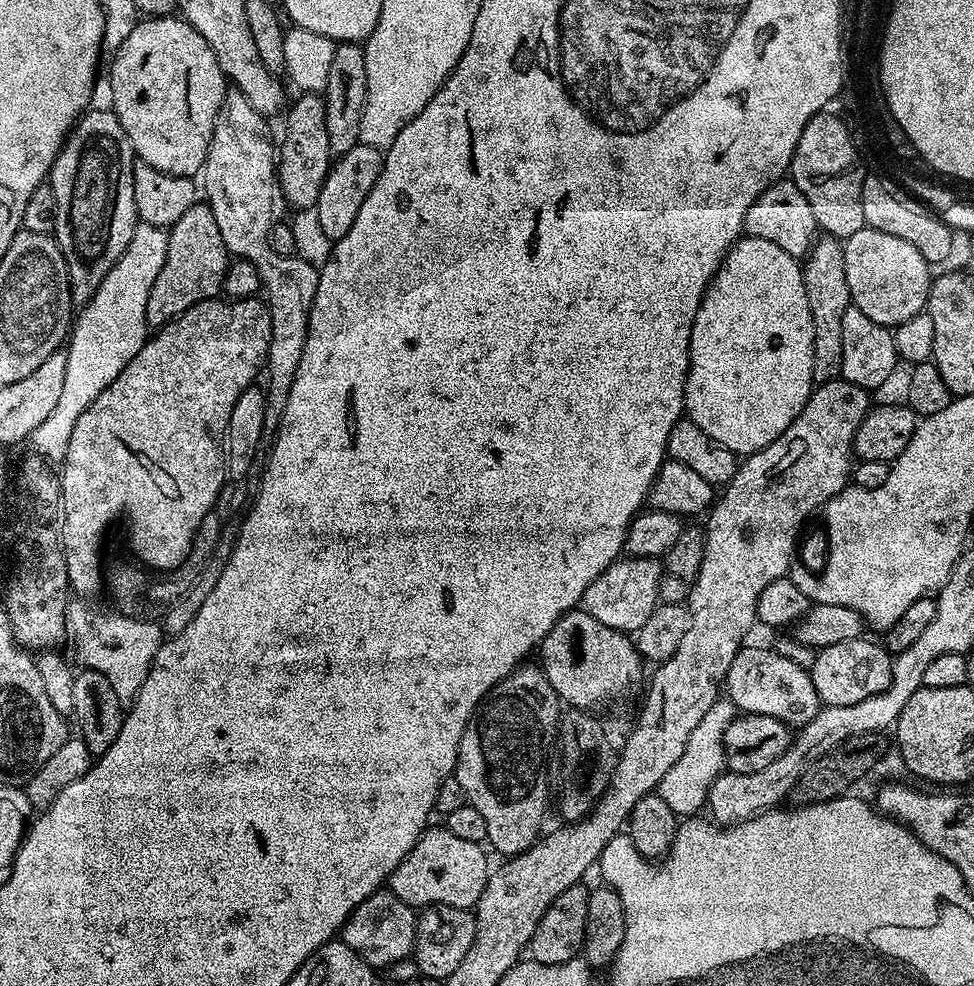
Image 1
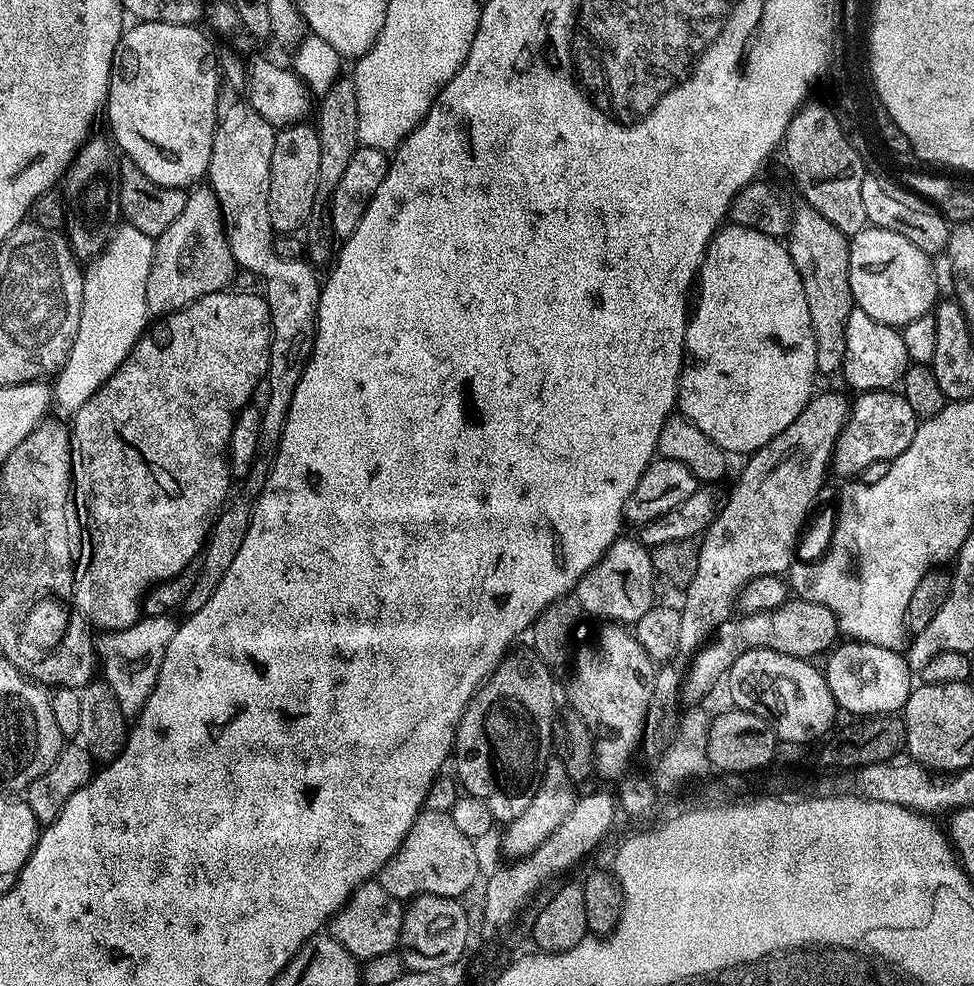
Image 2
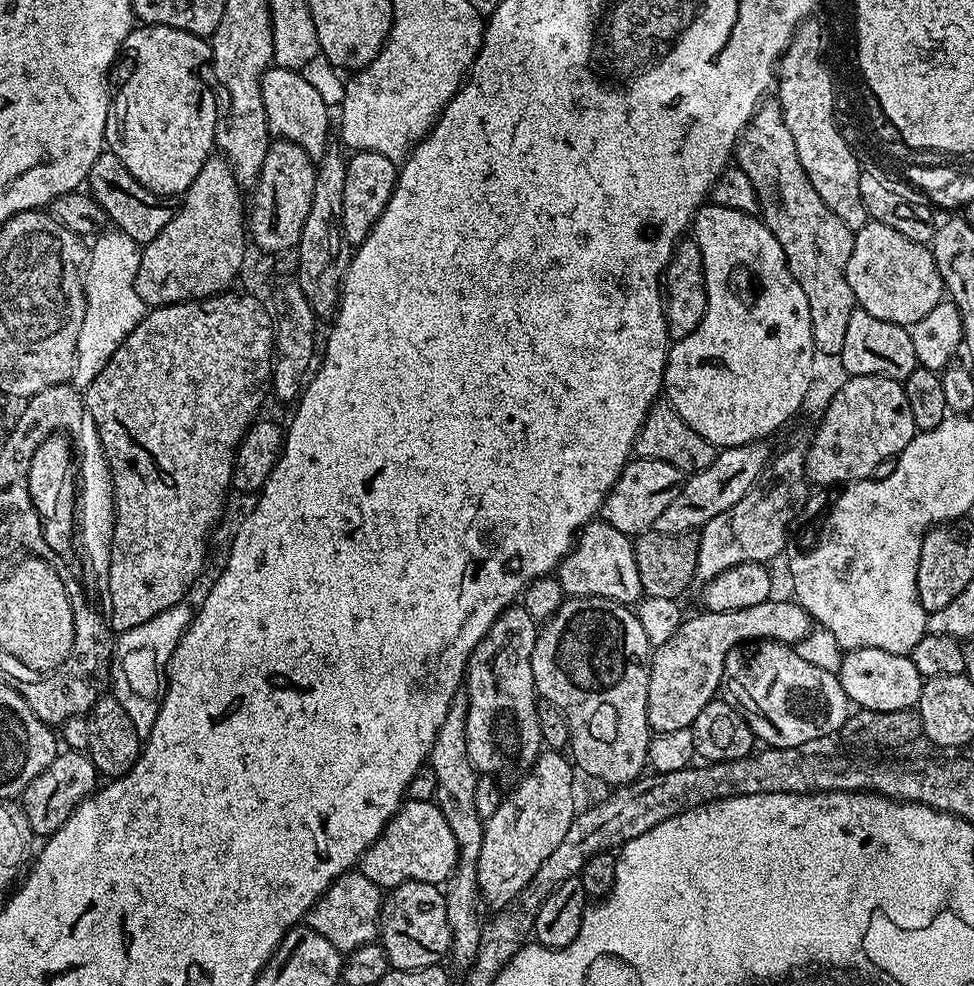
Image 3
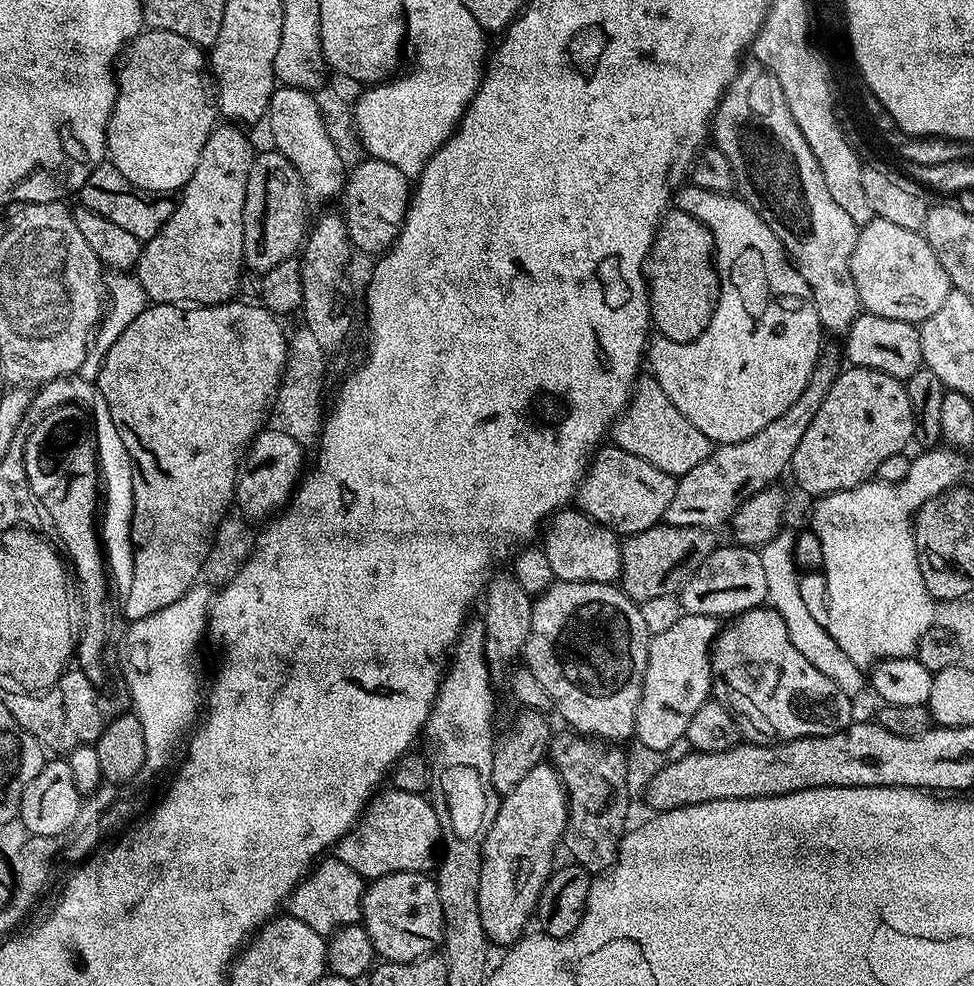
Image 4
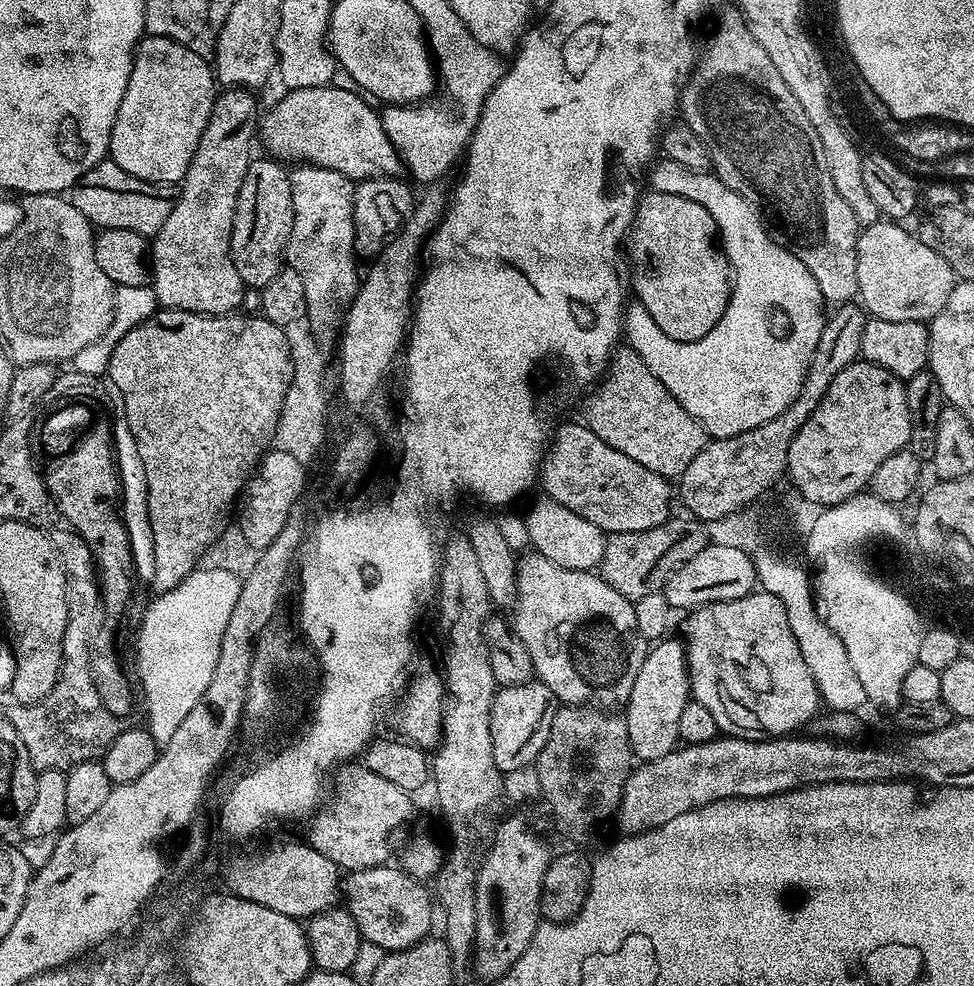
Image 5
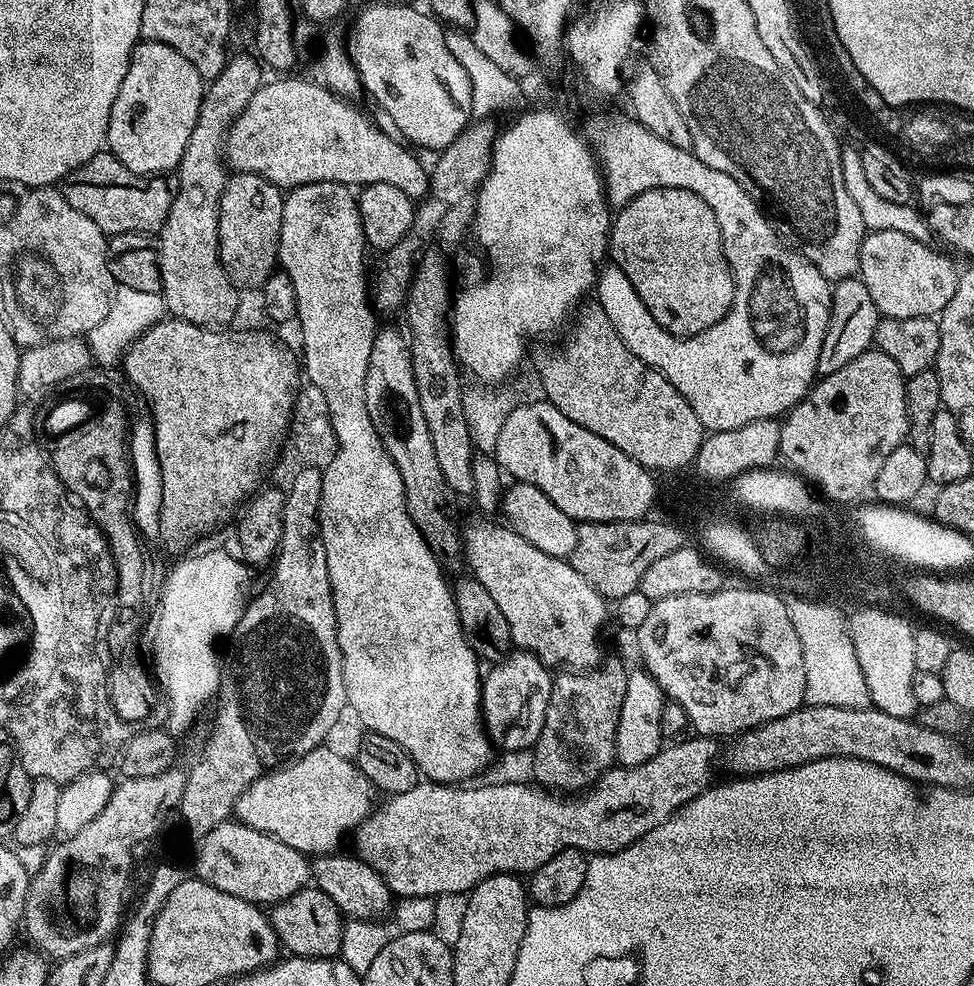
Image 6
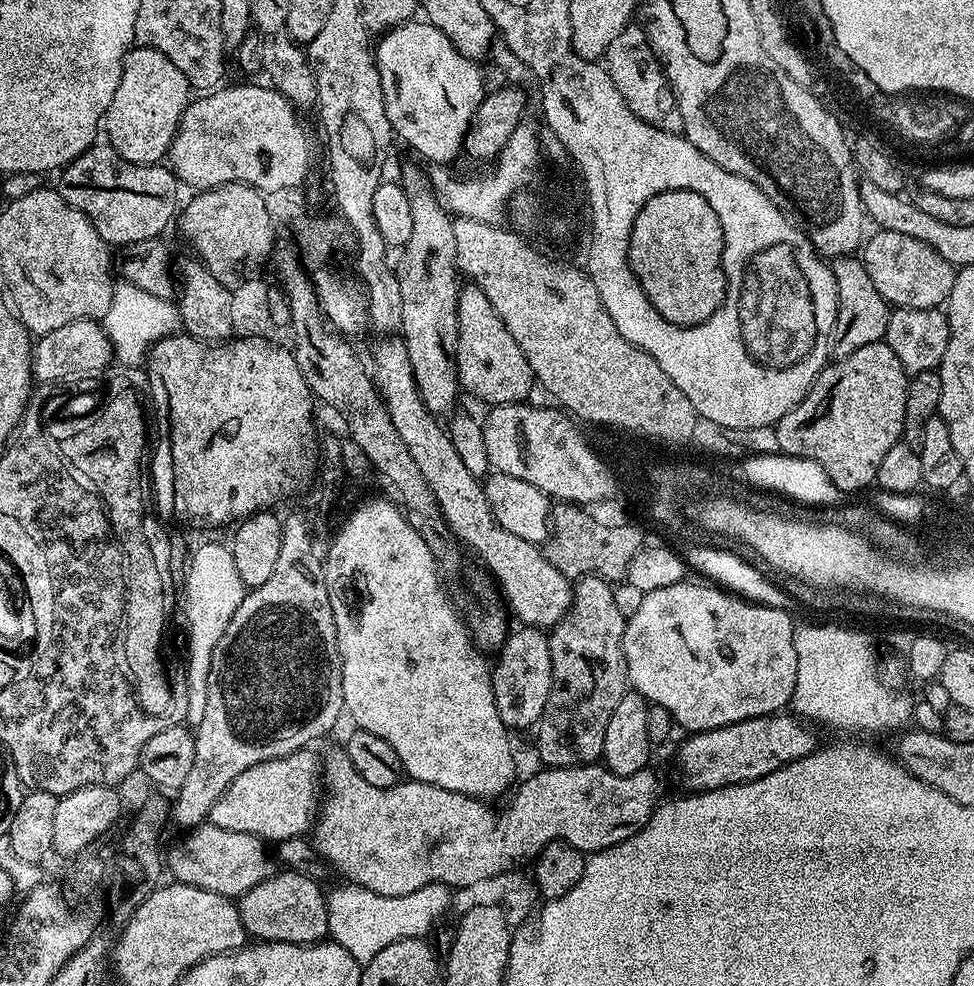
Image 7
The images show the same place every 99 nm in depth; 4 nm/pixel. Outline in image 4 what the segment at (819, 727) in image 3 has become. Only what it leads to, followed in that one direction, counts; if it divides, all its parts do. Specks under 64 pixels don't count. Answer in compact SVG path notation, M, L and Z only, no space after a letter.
M771 606L751 608L748 612L740 613L729 624L732 624L729 628L728 625L721 627L720 635L716 637L716 642L712 645L712 696L734 717L736 725L740 728L741 737L745 741L763 744L772 741L797 740L807 736L825 736L826 734L842 732L849 724L853 723L853 697L846 695L842 690L838 690L838 686L834 686L834 682L830 682L830 678L826 678L826 674L822 674L822 670L814 670L814 666L810 666L810 662L806 662L806 657L799 652L798 646L794 646L794 642L790 642L790 634L786 634L786 622L782 622L782 614L775 608Z

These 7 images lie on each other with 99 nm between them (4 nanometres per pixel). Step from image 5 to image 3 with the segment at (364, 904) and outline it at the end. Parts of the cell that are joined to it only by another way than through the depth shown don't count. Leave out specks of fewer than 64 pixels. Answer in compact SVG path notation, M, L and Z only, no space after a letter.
M406 882L391 889L384 897L384 905L380 911L379 943L383 945L388 963L392 968L414 970L415 968L430 968L441 963L440 959L449 955L452 947L450 922L446 916L446 902L443 891L437 885L426 882Z

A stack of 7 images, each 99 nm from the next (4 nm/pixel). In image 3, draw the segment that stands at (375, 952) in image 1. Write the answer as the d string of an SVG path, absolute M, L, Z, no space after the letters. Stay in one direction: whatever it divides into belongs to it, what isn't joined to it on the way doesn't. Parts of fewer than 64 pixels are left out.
M358 870L343 872L308 911L307 927L322 934L322 938L326 938L326 942L330 942L330 946L334 946L342 954L352 953L356 948L373 943L379 937L380 911L384 897L382 889Z

